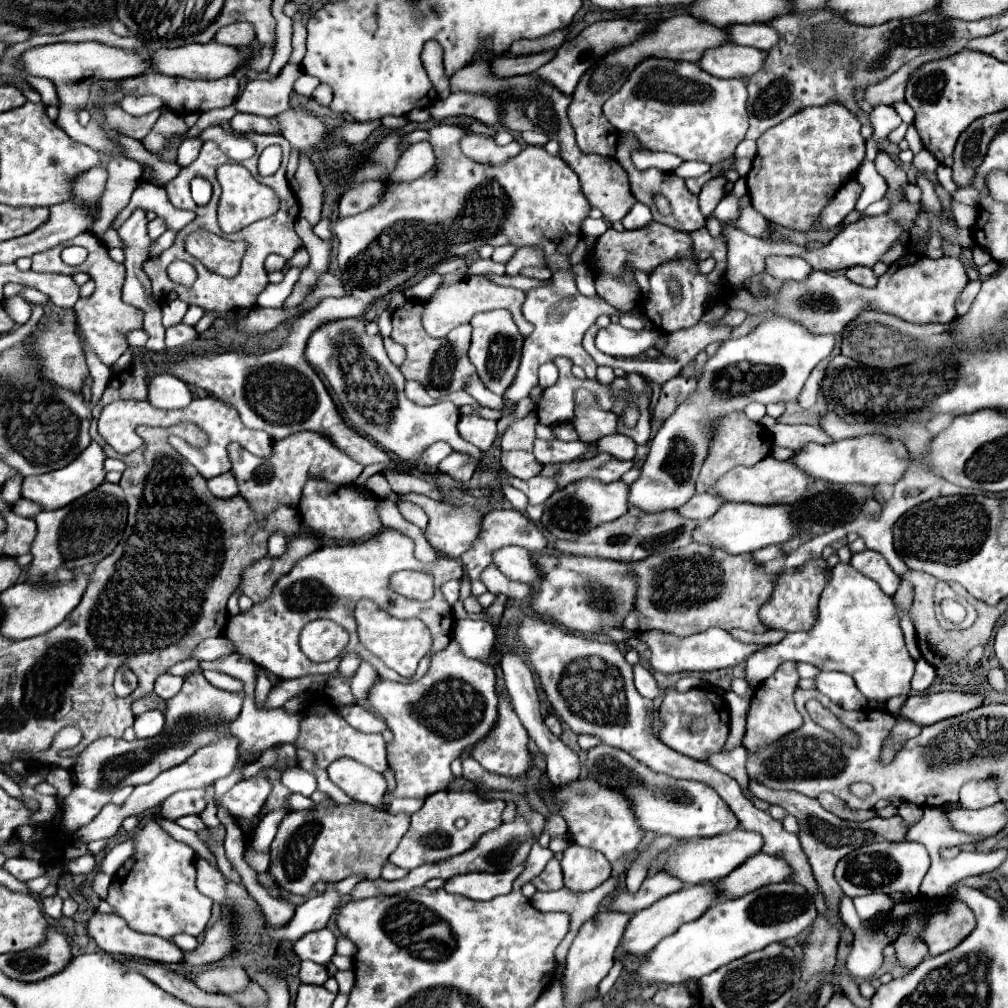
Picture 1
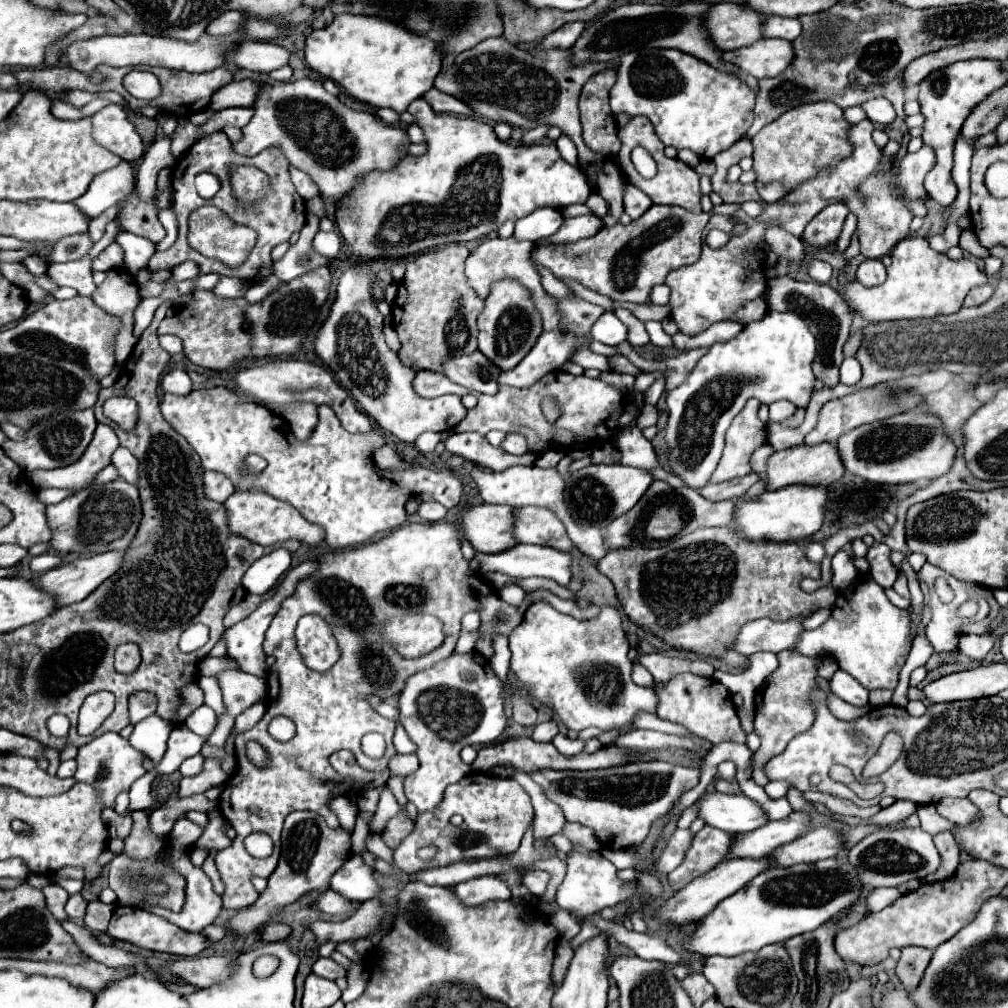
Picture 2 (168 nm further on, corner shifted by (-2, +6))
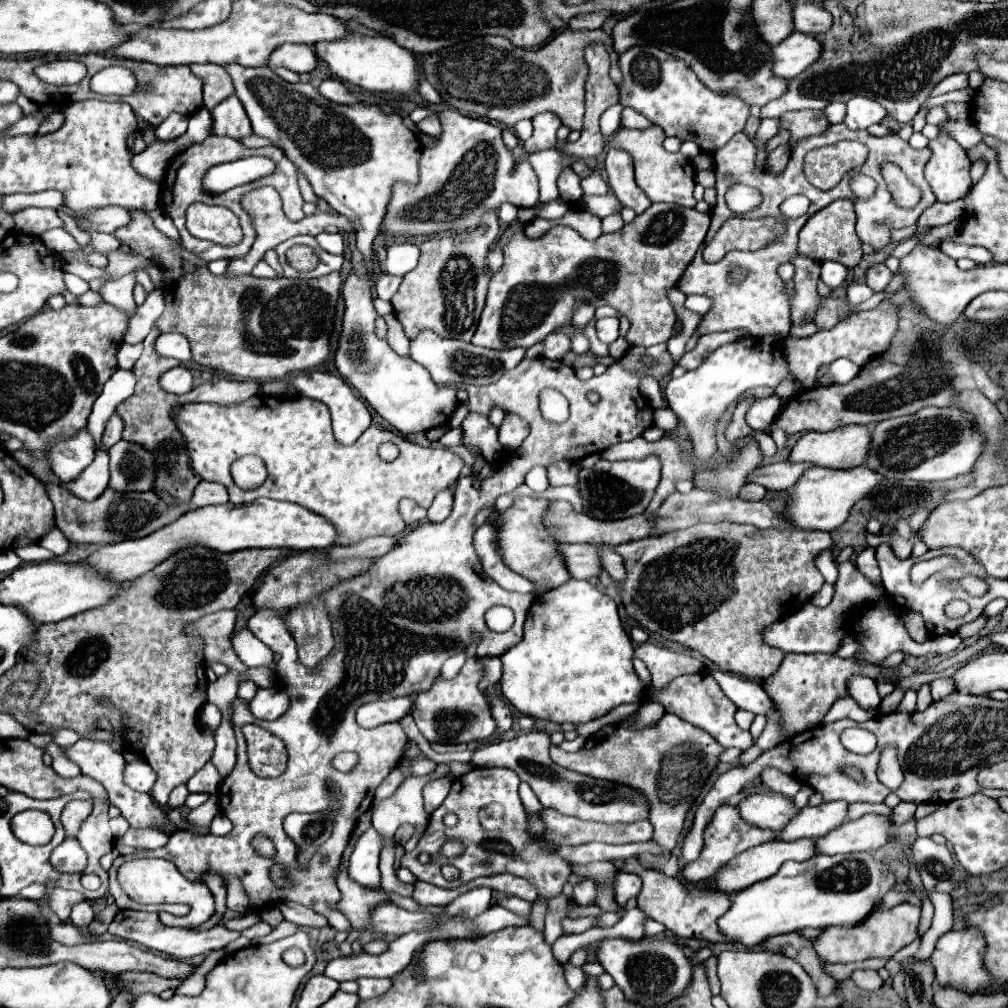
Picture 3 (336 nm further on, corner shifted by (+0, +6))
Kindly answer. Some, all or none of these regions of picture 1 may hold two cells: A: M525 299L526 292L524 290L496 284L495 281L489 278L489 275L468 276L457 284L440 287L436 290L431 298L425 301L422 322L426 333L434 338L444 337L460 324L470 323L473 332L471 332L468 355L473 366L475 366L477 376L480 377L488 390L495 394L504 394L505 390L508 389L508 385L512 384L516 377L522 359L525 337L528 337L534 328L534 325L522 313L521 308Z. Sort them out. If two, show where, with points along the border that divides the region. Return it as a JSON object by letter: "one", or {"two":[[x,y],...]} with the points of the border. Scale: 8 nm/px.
{"A":{"two":[[470,322],[480,311],[505,308],[511,314],[519,332],[524,337]]}}

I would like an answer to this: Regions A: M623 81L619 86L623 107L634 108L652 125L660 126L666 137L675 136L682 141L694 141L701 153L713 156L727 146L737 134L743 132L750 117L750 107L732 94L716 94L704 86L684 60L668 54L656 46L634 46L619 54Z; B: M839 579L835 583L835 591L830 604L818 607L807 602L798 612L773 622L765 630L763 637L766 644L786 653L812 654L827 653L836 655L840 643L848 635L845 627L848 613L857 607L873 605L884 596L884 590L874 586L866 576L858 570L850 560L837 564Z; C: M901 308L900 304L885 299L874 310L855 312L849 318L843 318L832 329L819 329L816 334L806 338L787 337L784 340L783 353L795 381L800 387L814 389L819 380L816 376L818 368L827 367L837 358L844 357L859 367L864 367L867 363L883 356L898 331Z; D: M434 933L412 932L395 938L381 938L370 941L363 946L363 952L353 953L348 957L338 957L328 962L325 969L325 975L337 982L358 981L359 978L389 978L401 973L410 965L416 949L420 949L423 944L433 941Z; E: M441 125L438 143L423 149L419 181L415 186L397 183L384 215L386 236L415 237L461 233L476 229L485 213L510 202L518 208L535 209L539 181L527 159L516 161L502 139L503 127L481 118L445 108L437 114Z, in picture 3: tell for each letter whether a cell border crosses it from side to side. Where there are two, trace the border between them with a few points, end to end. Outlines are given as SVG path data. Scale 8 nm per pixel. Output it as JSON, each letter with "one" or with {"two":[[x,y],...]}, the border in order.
{"A":"one","B":"one","C":"one","D":{"two":[[389,940],[388,948],[381,953],[372,954],[365,950],[363,951]]},"E":"one"}

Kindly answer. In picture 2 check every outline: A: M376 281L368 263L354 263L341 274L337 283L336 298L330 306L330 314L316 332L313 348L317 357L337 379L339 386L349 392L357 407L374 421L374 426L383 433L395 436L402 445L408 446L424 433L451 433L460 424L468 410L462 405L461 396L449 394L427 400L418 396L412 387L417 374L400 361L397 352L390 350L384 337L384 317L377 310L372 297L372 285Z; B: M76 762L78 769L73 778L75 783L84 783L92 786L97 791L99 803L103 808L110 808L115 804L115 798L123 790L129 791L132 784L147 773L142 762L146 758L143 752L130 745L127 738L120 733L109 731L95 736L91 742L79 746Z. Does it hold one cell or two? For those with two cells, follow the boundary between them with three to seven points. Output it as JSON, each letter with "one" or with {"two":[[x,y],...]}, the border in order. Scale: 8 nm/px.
{"A":"one","B":"one"}

